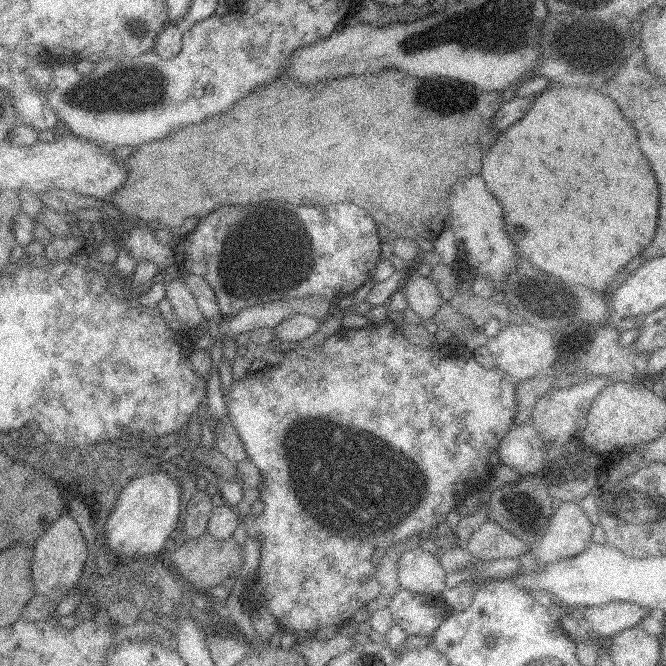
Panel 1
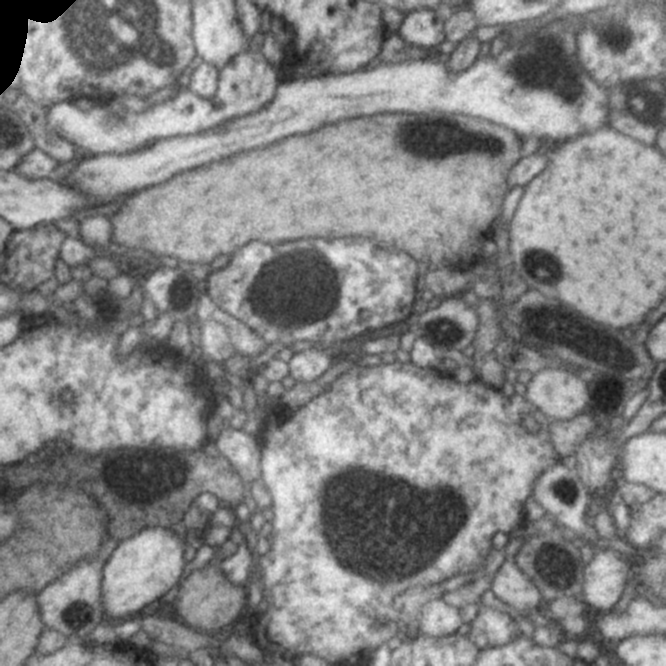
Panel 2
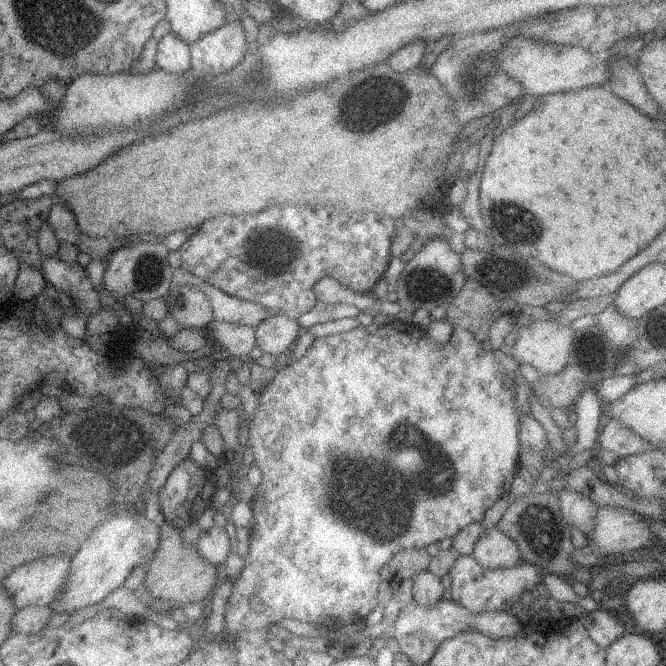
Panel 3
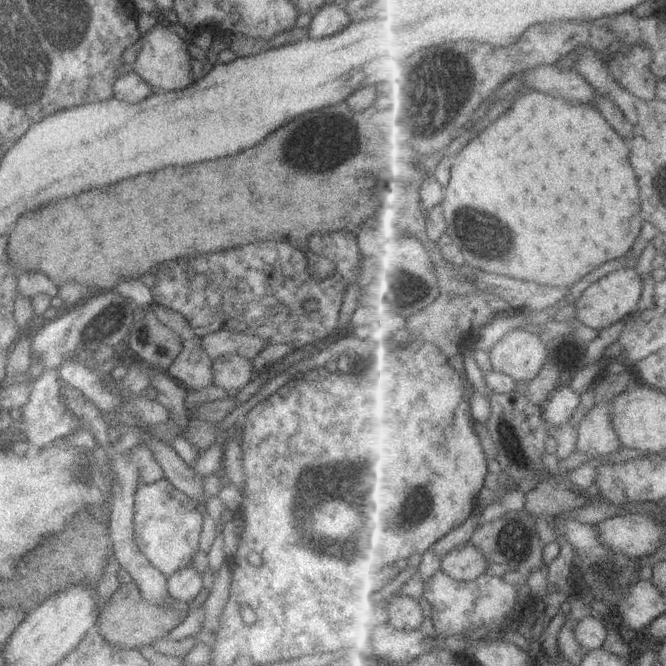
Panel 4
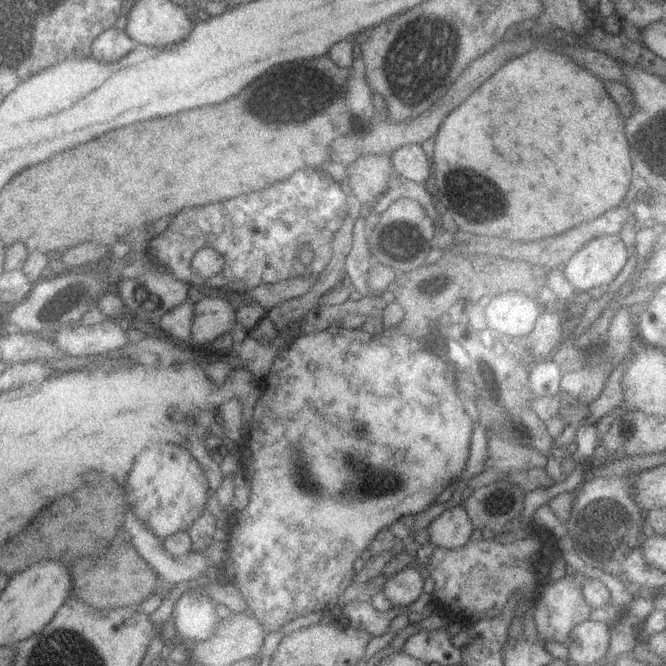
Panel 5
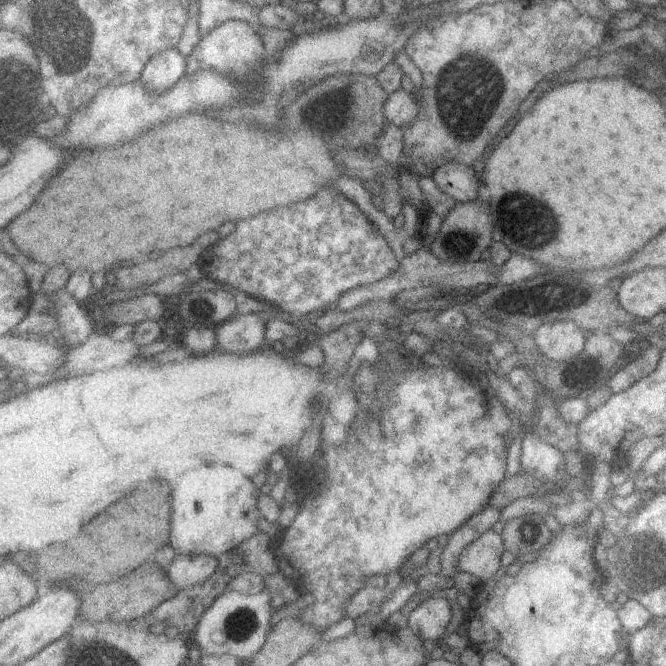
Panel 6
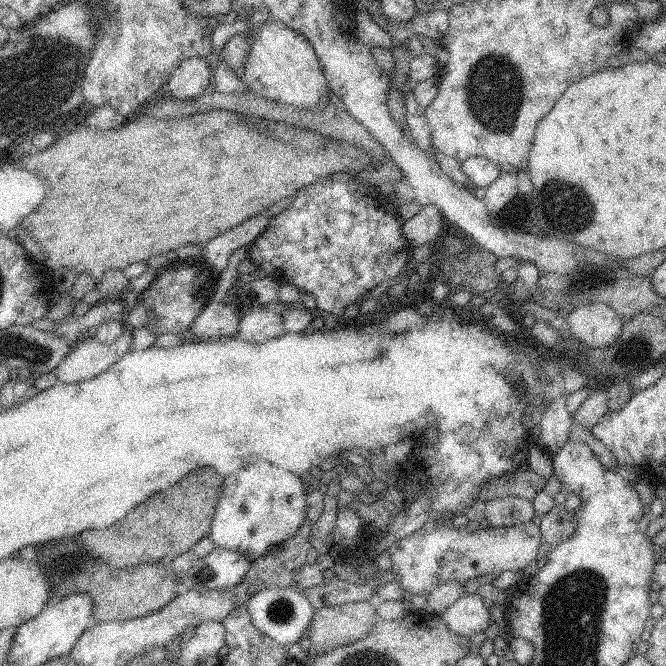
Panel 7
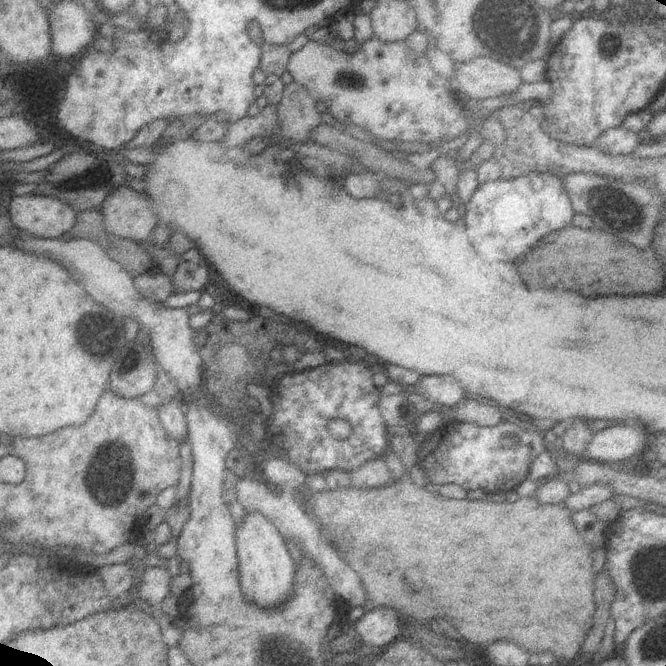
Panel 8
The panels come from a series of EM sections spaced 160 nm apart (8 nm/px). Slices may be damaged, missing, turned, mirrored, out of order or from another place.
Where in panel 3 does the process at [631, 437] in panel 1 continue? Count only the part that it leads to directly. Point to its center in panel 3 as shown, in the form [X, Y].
[659, 411]

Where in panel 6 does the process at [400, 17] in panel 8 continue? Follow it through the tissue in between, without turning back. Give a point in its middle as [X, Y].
[428, 620]

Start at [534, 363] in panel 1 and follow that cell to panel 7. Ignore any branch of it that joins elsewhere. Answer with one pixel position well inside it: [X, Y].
[595, 324]

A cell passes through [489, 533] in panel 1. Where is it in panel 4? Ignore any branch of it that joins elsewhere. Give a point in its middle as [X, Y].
[465, 563]

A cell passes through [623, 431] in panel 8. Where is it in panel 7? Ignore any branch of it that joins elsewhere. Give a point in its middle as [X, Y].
[88, 358]

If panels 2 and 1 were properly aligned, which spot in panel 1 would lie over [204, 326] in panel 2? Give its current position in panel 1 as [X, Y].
[178, 294]

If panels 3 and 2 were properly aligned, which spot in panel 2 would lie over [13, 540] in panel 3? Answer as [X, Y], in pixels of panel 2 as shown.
[32, 567]

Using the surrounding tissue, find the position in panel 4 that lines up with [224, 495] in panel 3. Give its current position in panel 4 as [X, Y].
[195, 530]

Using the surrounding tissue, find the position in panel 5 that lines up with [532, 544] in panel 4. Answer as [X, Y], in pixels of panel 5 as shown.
[525, 505]

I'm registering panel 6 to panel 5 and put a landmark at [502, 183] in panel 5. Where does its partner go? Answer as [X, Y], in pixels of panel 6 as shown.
[551, 211]

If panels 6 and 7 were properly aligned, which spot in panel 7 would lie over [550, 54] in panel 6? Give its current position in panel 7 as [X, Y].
[584, 43]

